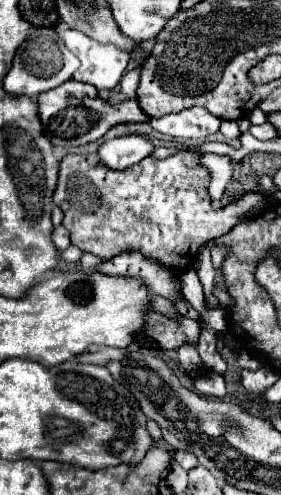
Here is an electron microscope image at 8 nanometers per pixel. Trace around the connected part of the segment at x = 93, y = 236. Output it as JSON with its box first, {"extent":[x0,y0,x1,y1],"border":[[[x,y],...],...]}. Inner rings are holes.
{"extent":[53,151,264,271],"border":[[[179,151],[165,159],[143,159],[141,163],[113,171],[97,159],[97,153],[89,155],[67,155],[61,159],[59,183],[53,195],[53,203],[65,213],[63,225],[71,233],[71,243],[81,251],[89,251],[101,259],[113,259],[123,251],[139,251],[173,271],[183,271],[191,267],[199,257],[199,247],[211,239],[219,239],[229,233],[237,223],[241,213],[250,213],[264,203],[264,196],[259,192],[246,193],[239,201],[230,203],[221,209],[213,209],[211,197],[207,193],[211,173],[201,165],[201,157],[191,151]]]}

